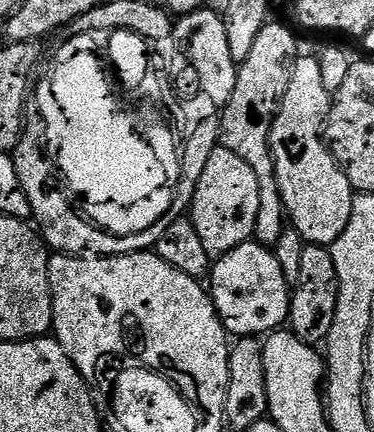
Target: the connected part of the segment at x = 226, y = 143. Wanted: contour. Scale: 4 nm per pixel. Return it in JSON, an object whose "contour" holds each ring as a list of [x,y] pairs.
{"contour":[[[275,21],[265,23],[246,61],[238,64],[234,93],[218,119],[219,146],[230,149],[230,153],[238,153],[238,157],[242,157],[242,161],[246,161],[250,169],[254,169],[254,177],[258,177],[260,208],[258,221],[254,225],[254,239],[263,247],[275,248],[278,237],[282,237],[286,229],[286,212],[276,184],[276,166],[272,160],[268,138],[274,117],[279,113],[282,101],[286,97],[286,89],[290,85],[292,66],[297,54],[296,39],[292,36],[290,28],[283,27]]]}

